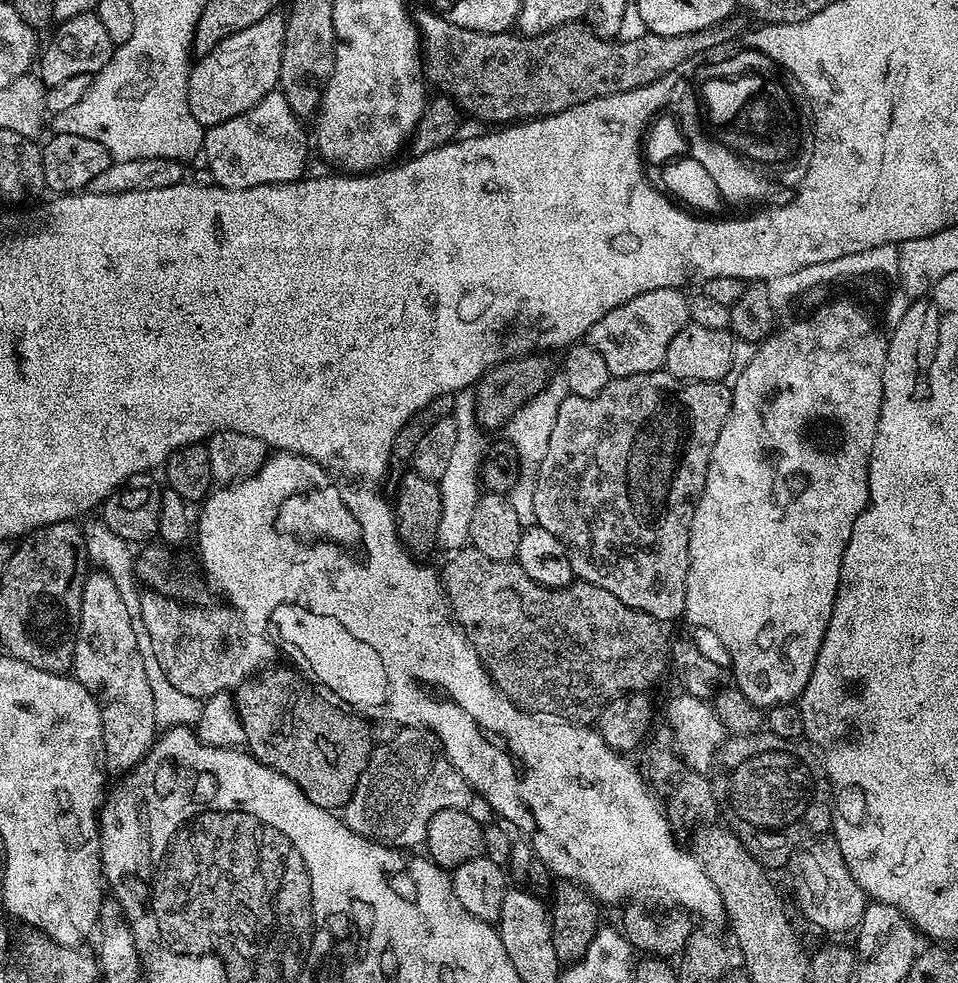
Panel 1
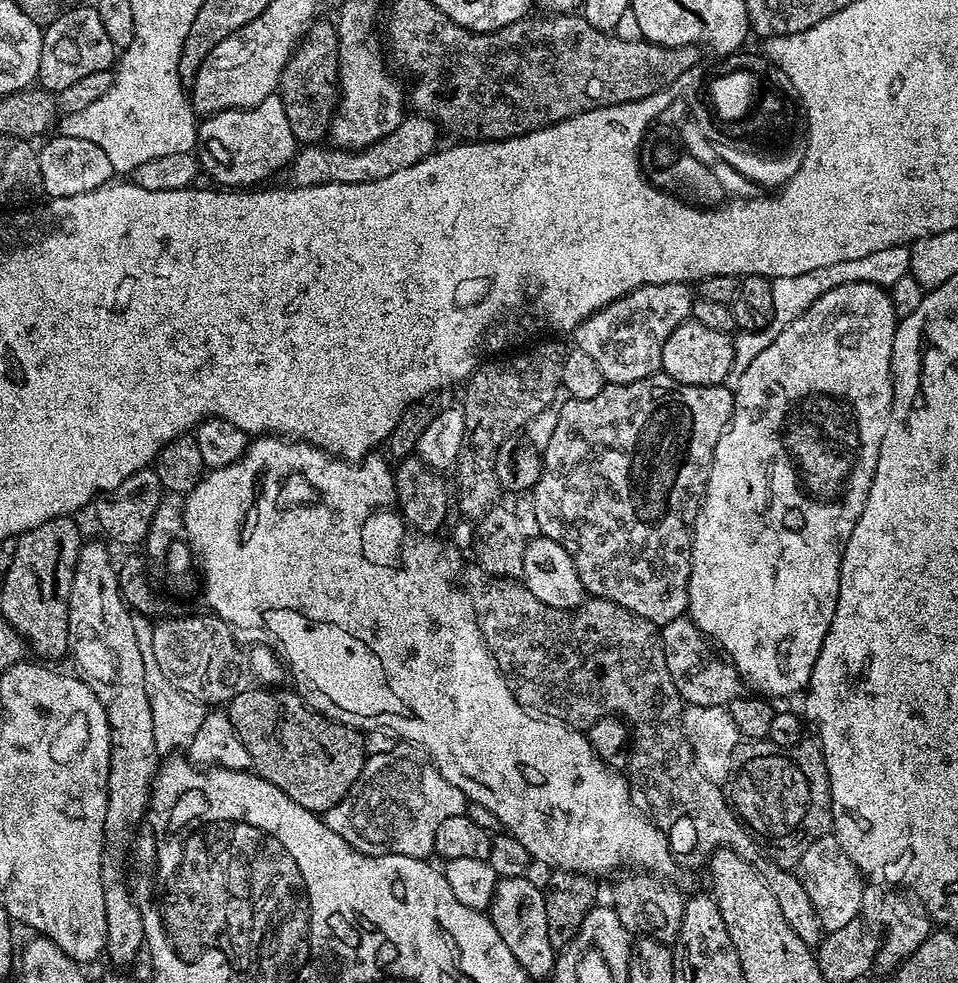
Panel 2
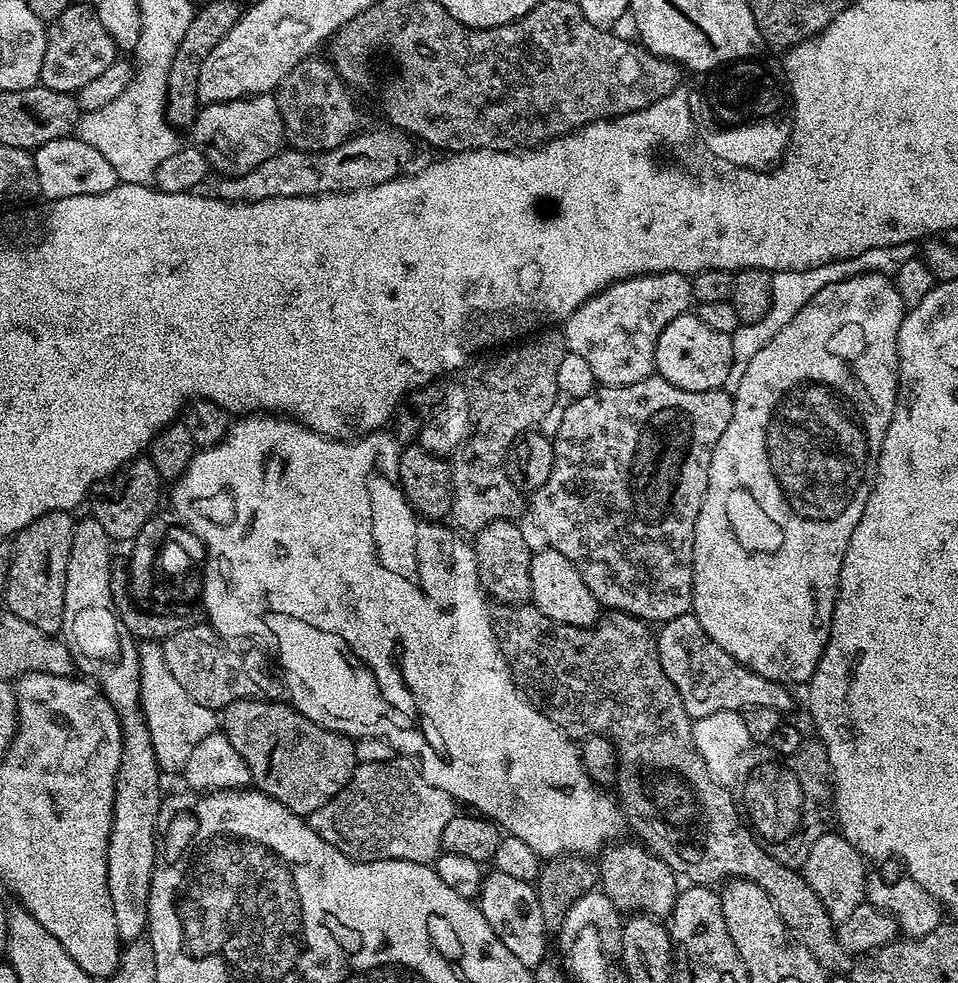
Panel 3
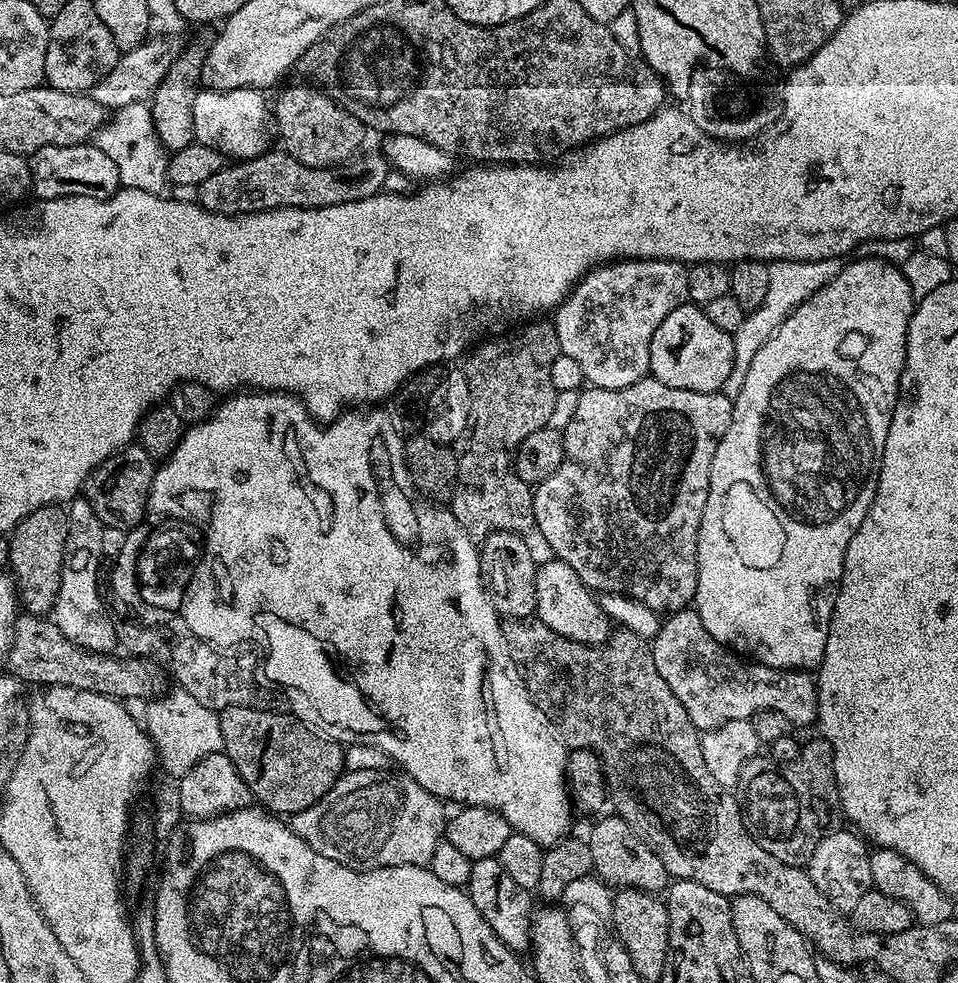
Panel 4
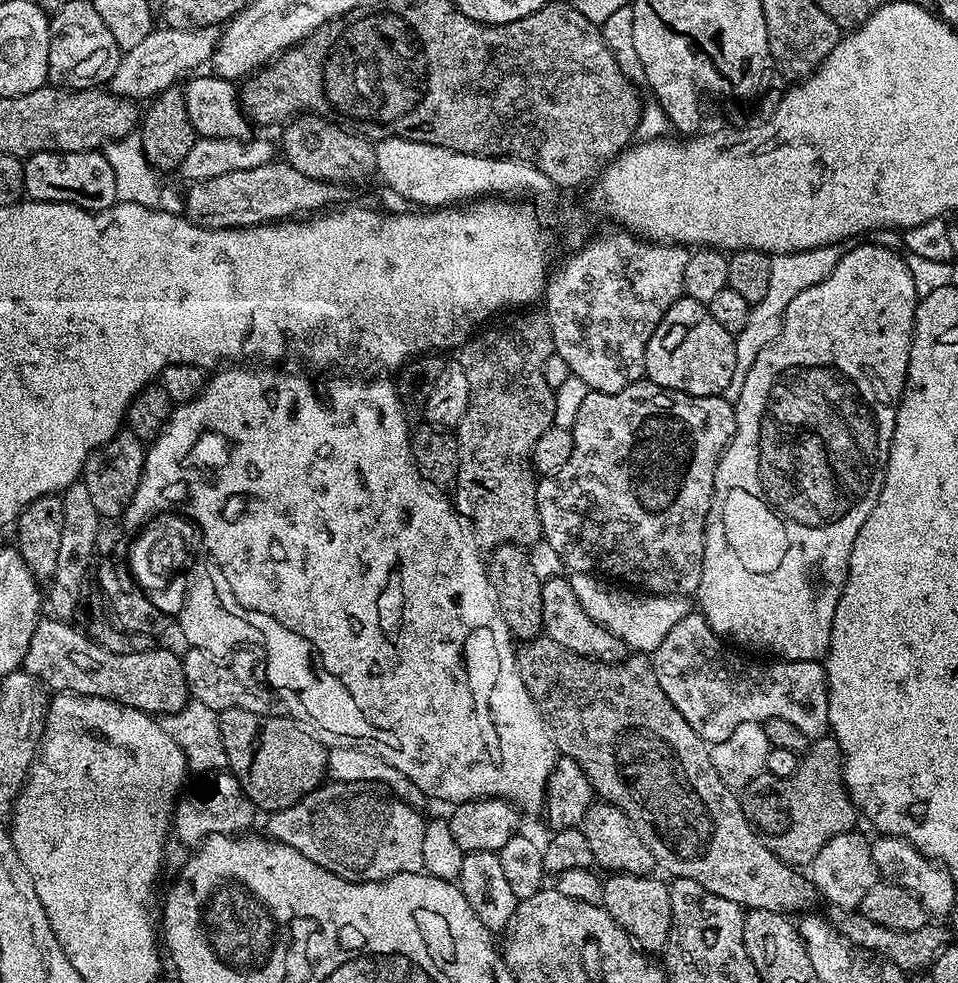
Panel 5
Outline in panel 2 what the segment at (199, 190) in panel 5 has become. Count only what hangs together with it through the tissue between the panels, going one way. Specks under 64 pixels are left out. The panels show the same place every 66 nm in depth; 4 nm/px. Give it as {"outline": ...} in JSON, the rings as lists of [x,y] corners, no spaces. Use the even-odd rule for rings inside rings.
{"outline":[[[412,114],[401,122],[398,130],[386,134],[386,138],[365,148],[337,148],[335,146],[324,148],[323,143],[301,147],[290,165],[291,183],[301,188],[319,184],[378,182],[378,178],[387,178],[397,170],[406,170],[414,166],[414,162],[422,162],[422,158],[437,151],[436,132],[438,133],[438,125],[433,117]]]}

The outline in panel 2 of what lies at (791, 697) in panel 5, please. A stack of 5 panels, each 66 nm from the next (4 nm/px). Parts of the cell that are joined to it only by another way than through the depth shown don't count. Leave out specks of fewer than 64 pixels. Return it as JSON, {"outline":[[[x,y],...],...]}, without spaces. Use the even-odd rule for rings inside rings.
{"outline":[[[687,615],[663,624],[660,637],[666,654],[666,670],[670,670],[670,678],[674,678],[674,686],[678,686],[678,694],[685,705],[727,706],[742,695],[742,681],[736,668],[709,643],[699,626]]]}

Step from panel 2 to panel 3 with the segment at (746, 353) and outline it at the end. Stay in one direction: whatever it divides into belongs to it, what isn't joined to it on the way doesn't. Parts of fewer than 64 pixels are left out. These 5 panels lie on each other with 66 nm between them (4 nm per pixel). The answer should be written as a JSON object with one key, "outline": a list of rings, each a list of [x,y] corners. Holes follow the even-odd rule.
{"outline":[[[916,244],[878,246],[875,250],[866,250],[866,254],[858,254],[849,260],[814,266],[810,270],[786,270],[775,273],[772,278],[772,301],[766,314],[762,314],[762,318],[758,318],[758,322],[741,324],[740,329],[731,335],[732,365],[730,374],[726,374],[723,391],[729,394],[736,393],[738,382],[742,382],[742,374],[746,374],[746,366],[750,366],[750,358],[754,358],[754,354],[758,354],[758,350],[762,350],[762,346],[766,346],[766,342],[770,342],[770,338],[774,338],[774,334],[778,334],[778,330],[782,330],[782,326],[786,326],[786,322],[790,322],[790,318],[794,318],[794,314],[798,314],[798,310],[802,310],[802,306],[806,306],[806,302],[810,302],[810,298],[814,298],[814,294],[818,294],[818,290],[839,280],[860,276],[864,272],[877,272],[883,276],[895,277],[896,272],[902,270],[902,266],[906,266],[906,262],[917,259],[917,256]]]}

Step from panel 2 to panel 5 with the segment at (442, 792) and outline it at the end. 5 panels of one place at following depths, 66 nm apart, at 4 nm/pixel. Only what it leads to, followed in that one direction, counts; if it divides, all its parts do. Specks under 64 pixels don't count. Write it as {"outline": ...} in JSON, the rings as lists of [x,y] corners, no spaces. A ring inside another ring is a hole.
{"outline":[[[328,782],[300,803],[271,813],[267,817],[267,835],[298,850],[316,865],[356,883],[376,883],[394,874],[423,872],[425,817],[420,817],[421,813],[405,800],[396,800],[388,808],[387,799],[383,791],[367,784]]]}

